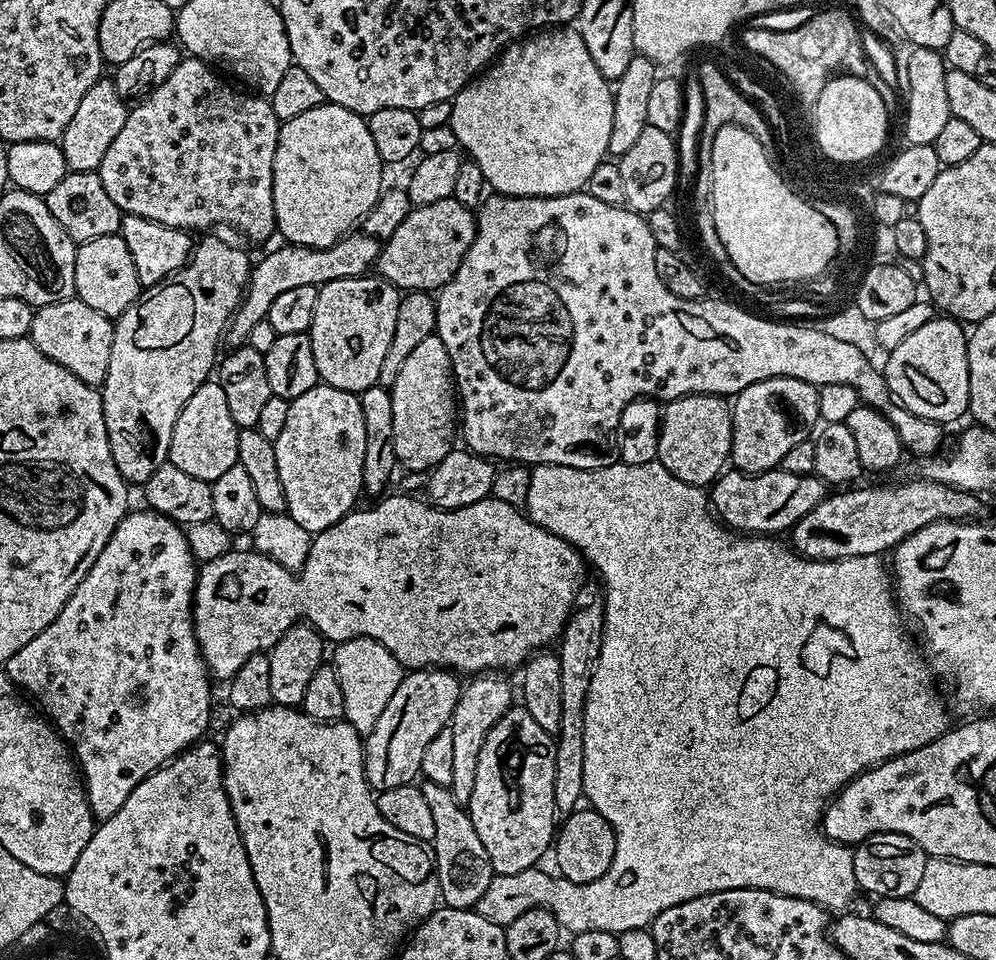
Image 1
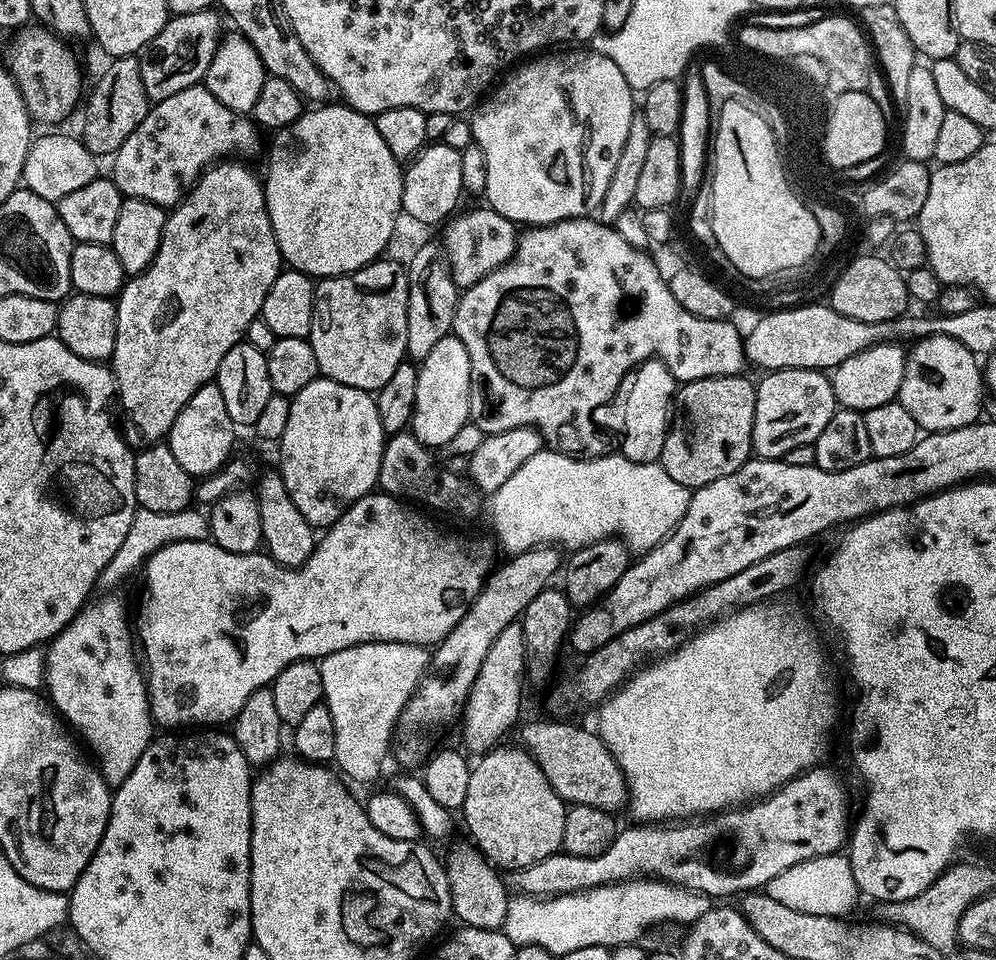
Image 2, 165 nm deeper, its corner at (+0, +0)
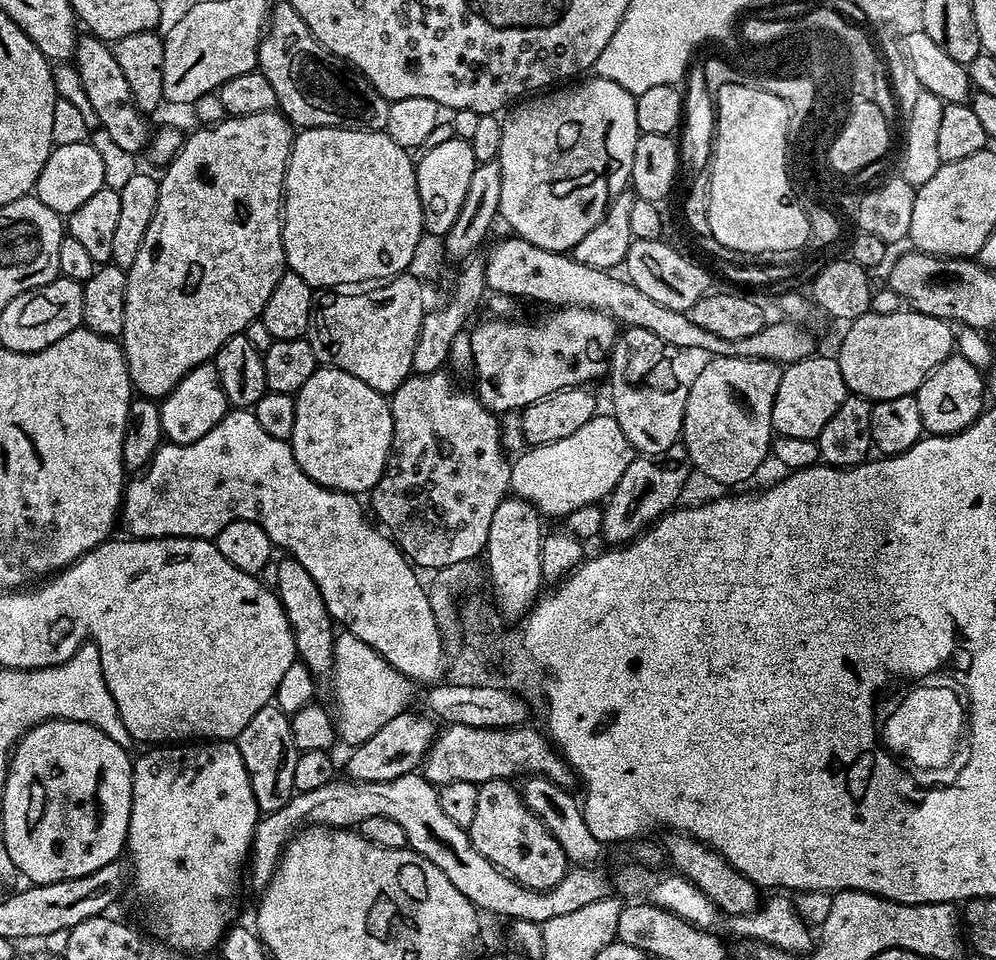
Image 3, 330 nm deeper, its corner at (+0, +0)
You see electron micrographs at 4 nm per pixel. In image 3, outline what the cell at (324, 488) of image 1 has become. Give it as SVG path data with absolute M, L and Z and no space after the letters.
M327 366L317 367L314 374L310 374L310 378L306 378L306 386L302 386L300 391L295 393L296 409L294 410L294 430L292 431L292 453L298 462L298 466L302 468L304 473L314 482L318 482L327 488L333 488L339 492L351 492L353 494L371 493L372 488L378 482L378 478L382 478L384 467L388 461L390 454L390 446L392 445L392 405L386 399L385 393L374 390L370 386L366 386L366 382L354 378L354 374L346 374L337 368Z

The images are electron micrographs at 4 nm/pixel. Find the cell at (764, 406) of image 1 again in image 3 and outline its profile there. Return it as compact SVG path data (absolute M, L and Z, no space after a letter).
M820 355L807 356L784 368L782 382L778 382L778 394L774 394L772 430L776 436L816 440L822 434L826 422L834 418L838 406L842 406L849 396L839 359L835 355Z

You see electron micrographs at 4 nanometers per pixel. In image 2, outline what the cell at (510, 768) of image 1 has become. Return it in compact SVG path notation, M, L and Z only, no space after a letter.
M497 746L492 751L483 753L477 759L480 761L472 764L470 786L466 789L466 802L462 809L464 824L472 835L471 843L500 870L534 866L534 862L542 862L542 858L550 858L555 852L563 849L566 830L568 808L563 798L550 786L546 774L542 774L536 759L524 751L523 747L515 747Z

